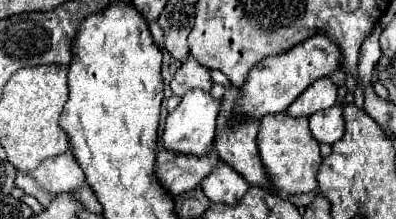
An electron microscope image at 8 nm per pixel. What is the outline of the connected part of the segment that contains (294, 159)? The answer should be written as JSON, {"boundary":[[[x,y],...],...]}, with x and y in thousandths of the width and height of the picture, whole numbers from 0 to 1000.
{"boundary":[[[727,511],[677,521],[657,548],[652,685],[662,749],[682,804],[682,831],[702,886],[768,886],[803,877],[798,785],[813,749],[808,658],[788,630],[773,530],[732,530]]]}

